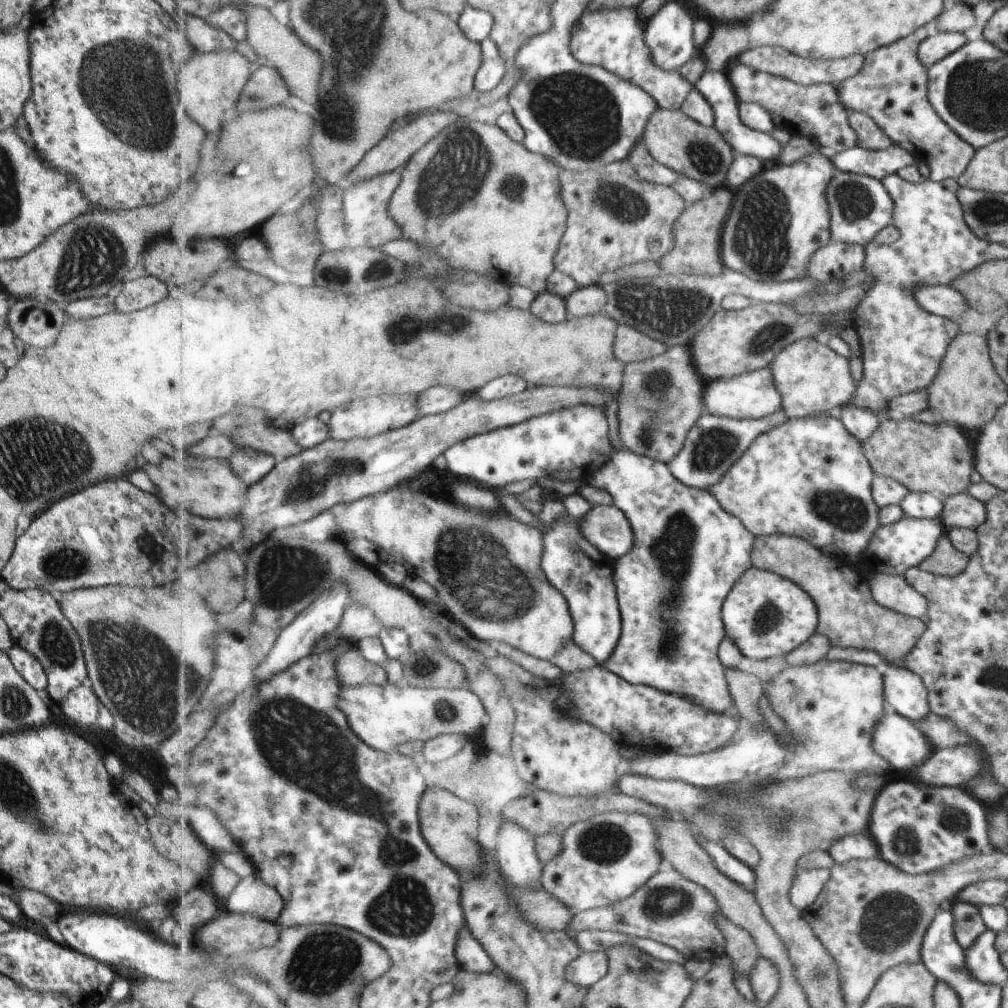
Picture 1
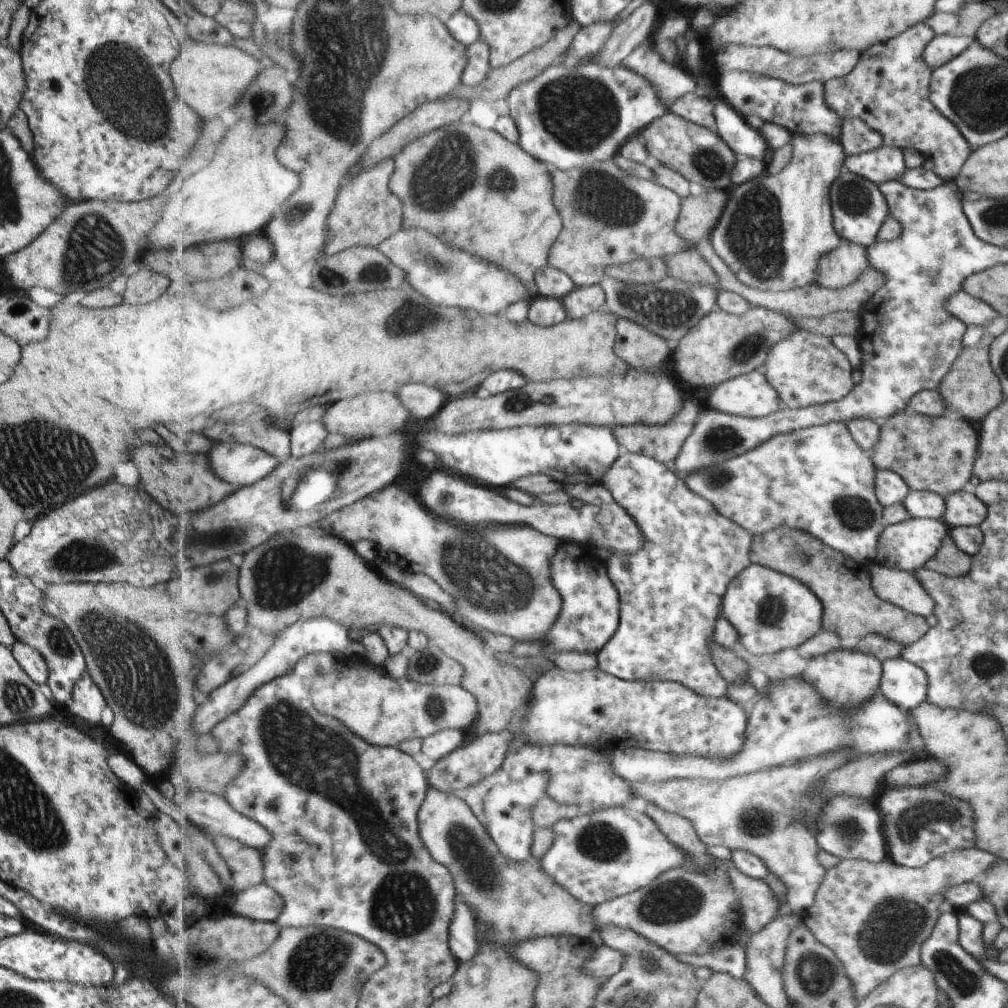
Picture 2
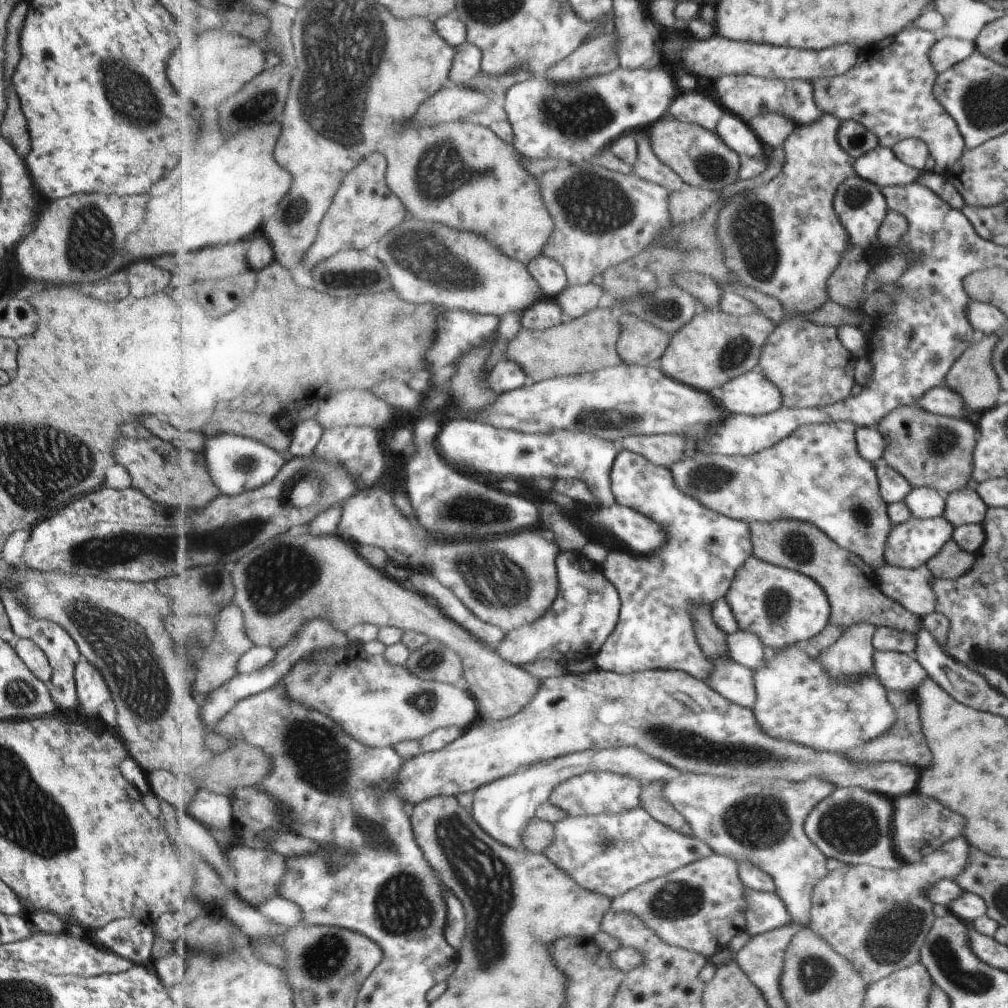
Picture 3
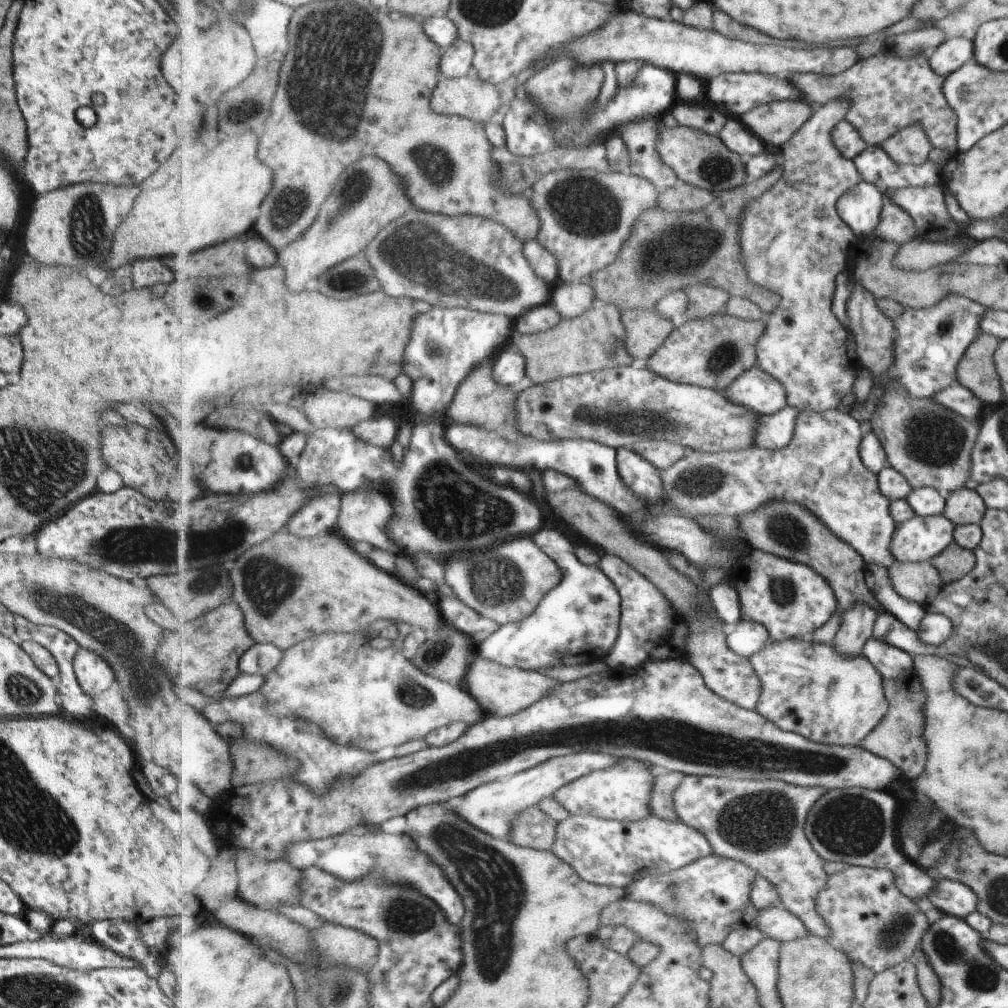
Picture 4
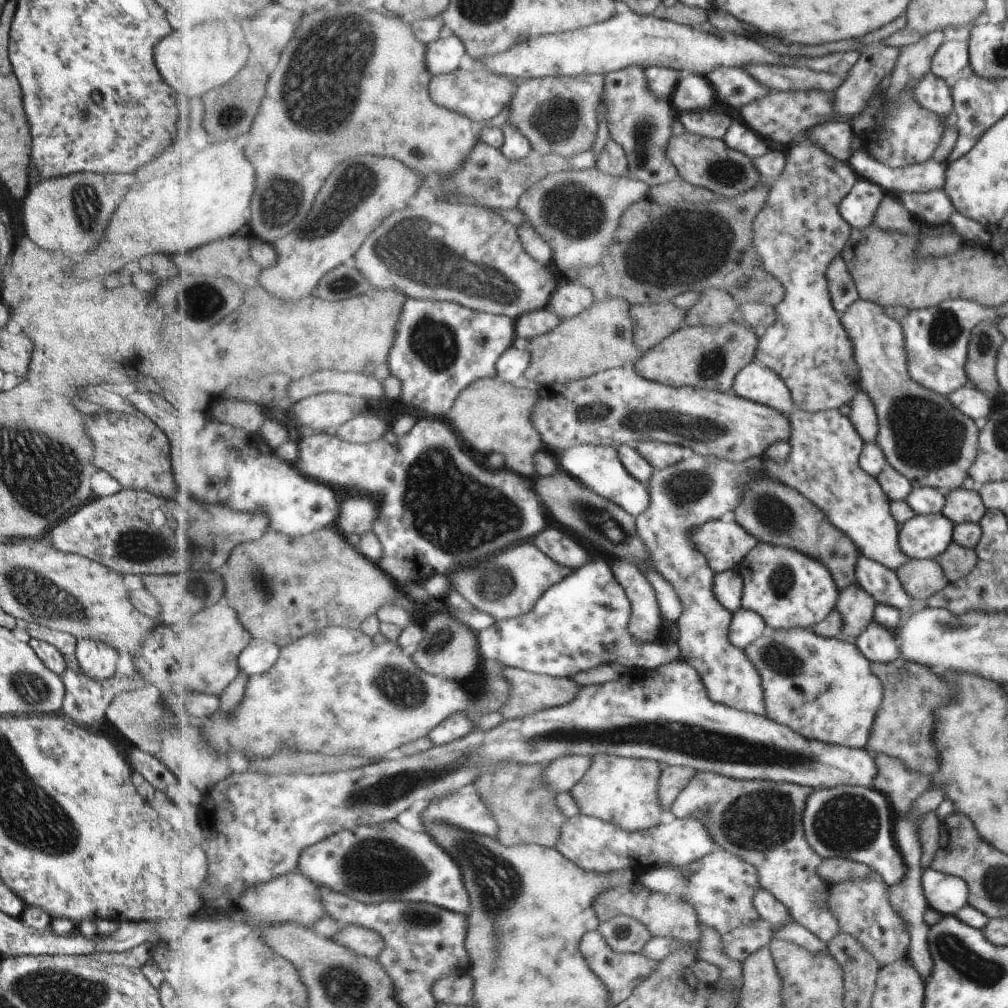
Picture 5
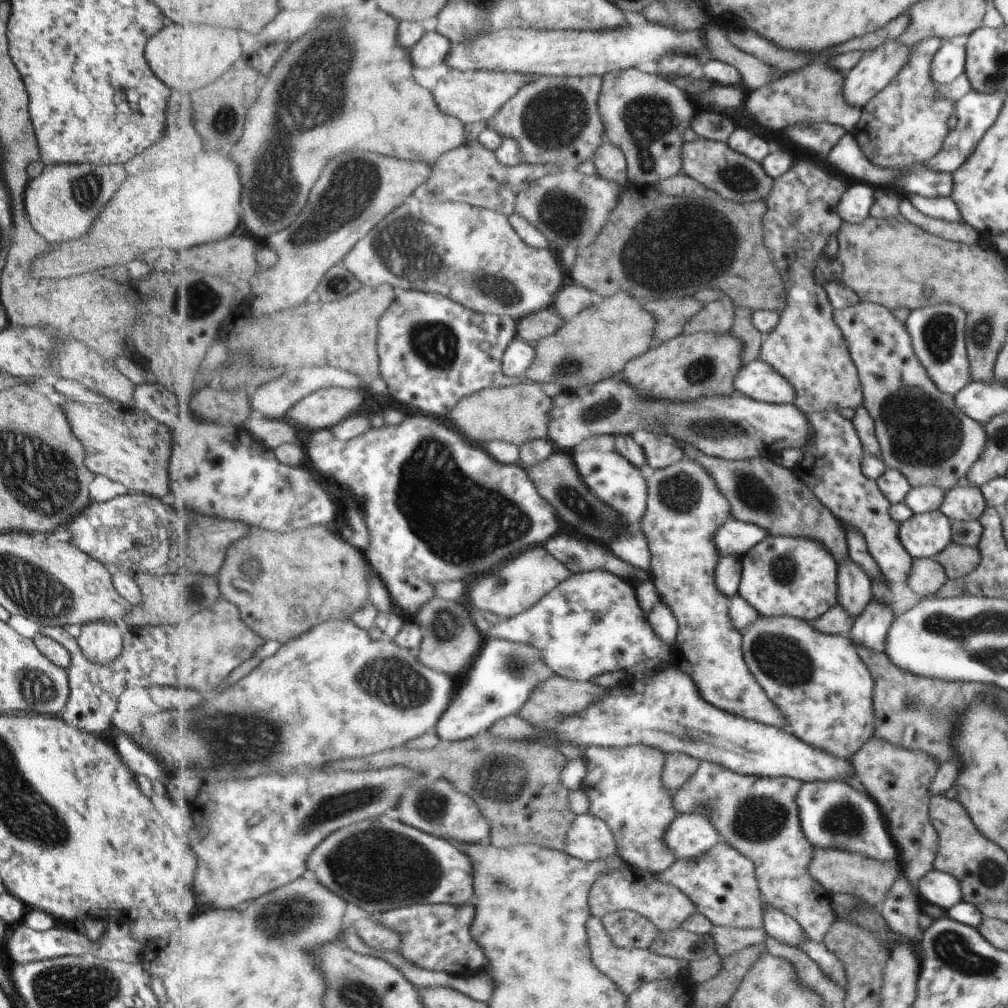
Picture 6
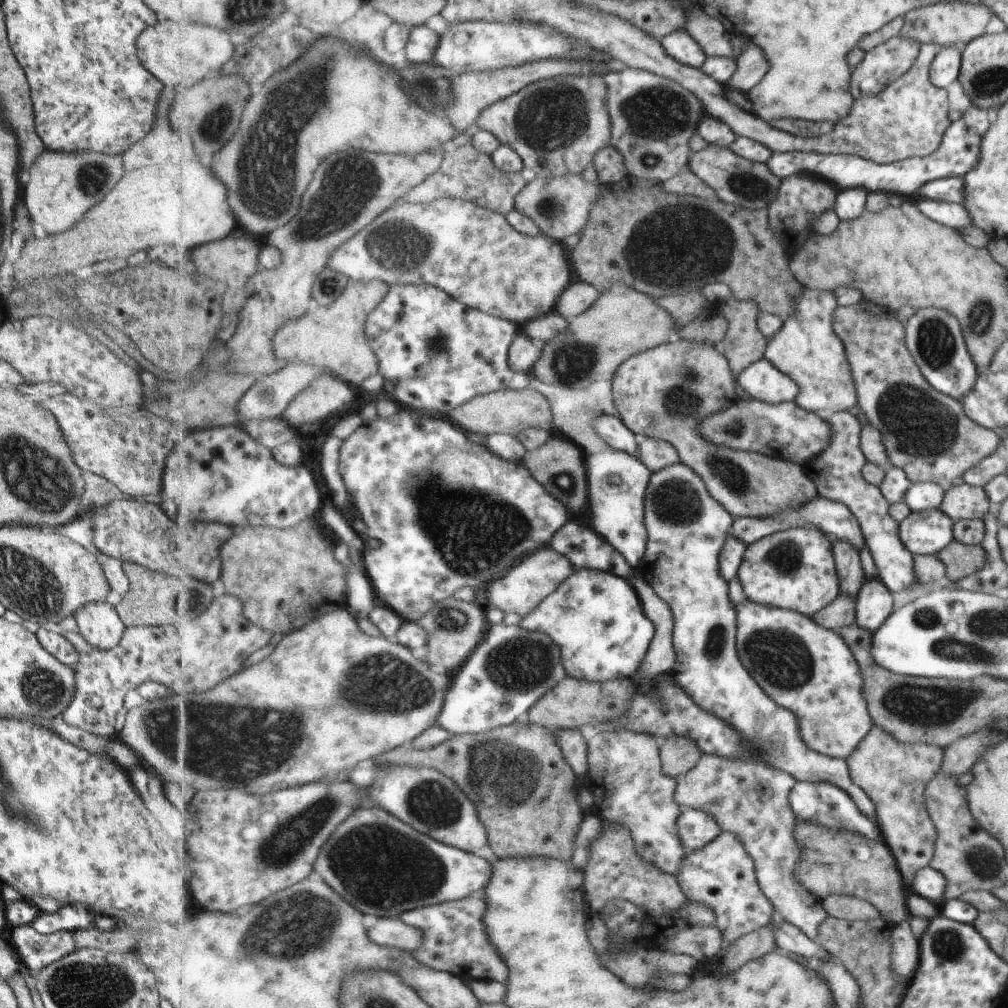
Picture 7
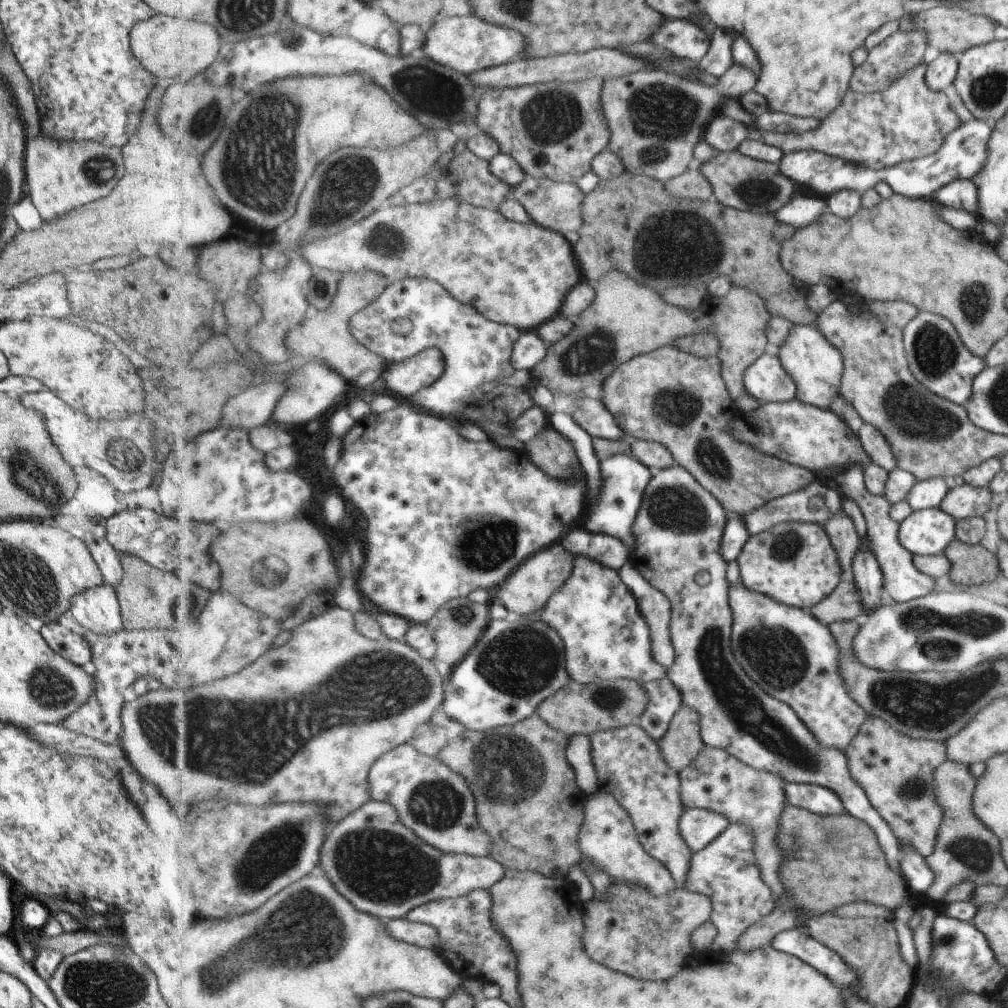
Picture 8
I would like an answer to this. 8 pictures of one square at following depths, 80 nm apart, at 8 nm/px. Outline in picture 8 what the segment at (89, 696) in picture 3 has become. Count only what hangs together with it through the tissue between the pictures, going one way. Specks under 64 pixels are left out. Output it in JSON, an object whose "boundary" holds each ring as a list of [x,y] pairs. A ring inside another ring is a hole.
{"boundary":[[[104,581],[75,593],[70,598],[68,609],[87,632],[101,636],[123,630],[116,593]]]}

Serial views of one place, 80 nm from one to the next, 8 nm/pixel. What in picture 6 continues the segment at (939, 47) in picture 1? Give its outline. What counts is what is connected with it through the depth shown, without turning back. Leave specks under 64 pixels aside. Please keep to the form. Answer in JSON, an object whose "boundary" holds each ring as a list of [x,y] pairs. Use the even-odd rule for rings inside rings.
{"boundary":[[[943,42],[931,65],[931,78],[937,84],[947,84],[964,72],[964,46]]]}

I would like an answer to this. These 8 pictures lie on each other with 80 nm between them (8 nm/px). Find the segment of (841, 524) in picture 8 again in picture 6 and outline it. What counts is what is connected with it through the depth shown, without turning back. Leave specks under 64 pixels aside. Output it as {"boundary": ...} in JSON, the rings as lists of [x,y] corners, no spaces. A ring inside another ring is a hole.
{"boundary":[[[850,559],[838,566],[838,603],[845,609],[849,620],[855,620],[872,599],[870,582],[865,572]]]}

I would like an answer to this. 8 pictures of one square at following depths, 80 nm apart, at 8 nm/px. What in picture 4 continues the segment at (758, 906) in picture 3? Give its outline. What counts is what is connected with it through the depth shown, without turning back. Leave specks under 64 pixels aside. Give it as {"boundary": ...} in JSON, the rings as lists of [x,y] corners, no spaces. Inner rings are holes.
{"boundary":[[[783,906],[759,910],[754,926],[757,926],[766,937],[779,943],[805,939],[812,934],[797,916]]]}

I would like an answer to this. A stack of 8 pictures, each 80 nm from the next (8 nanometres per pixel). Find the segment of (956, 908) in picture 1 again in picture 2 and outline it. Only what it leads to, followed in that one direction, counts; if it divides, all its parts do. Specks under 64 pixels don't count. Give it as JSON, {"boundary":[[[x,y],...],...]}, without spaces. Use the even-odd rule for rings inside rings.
{"boundary":[[[957,910],[955,915],[959,921],[959,942],[961,948],[964,948],[965,952],[968,952],[975,958],[997,960],[998,951],[996,948],[994,946],[985,946],[983,940],[981,940],[983,924],[979,920],[975,920],[973,916],[965,914],[965,910]]]}

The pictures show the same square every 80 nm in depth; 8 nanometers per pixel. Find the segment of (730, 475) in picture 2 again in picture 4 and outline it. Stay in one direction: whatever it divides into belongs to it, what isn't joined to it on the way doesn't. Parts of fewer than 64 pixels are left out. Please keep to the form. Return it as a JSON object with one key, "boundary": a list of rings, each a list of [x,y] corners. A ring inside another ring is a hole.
{"boundary":[[[836,407],[825,413],[801,411],[791,443],[779,451],[752,448],[745,451],[703,453],[687,447],[687,455],[679,463],[662,472],[664,492],[668,499],[664,500],[664,504],[658,503],[647,508],[648,516],[661,517],[665,514],[693,519],[713,516],[737,518],[739,515],[758,511],[773,499],[794,501],[815,513],[841,541],[851,545],[860,554],[866,565],[891,567],[895,560],[890,551],[890,543],[897,524],[889,512],[888,498],[880,493],[879,478],[875,478],[875,474],[871,474],[860,460],[859,440],[862,438],[863,430],[859,430],[857,421]]]}

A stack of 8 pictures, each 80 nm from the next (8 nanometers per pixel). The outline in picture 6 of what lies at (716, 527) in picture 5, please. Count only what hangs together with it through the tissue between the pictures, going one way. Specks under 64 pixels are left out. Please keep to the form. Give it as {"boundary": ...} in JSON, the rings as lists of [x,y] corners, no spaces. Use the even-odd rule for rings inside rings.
{"boundary":[[[731,518],[717,530],[717,536],[713,542],[719,550],[720,558],[723,556],[741,556],[743,558],[769,536],[769,532],[761,526]]]}

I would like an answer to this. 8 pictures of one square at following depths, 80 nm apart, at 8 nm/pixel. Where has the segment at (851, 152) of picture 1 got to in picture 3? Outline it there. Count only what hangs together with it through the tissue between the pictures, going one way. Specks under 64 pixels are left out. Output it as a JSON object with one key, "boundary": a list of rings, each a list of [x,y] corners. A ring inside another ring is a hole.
{"boundary":[[[879,146],[858,156],[852,165],[857,177],[871,182],[878,190],[912,184],[923,172],[923,169],[911,168],[899,160],[890,148]]]}

